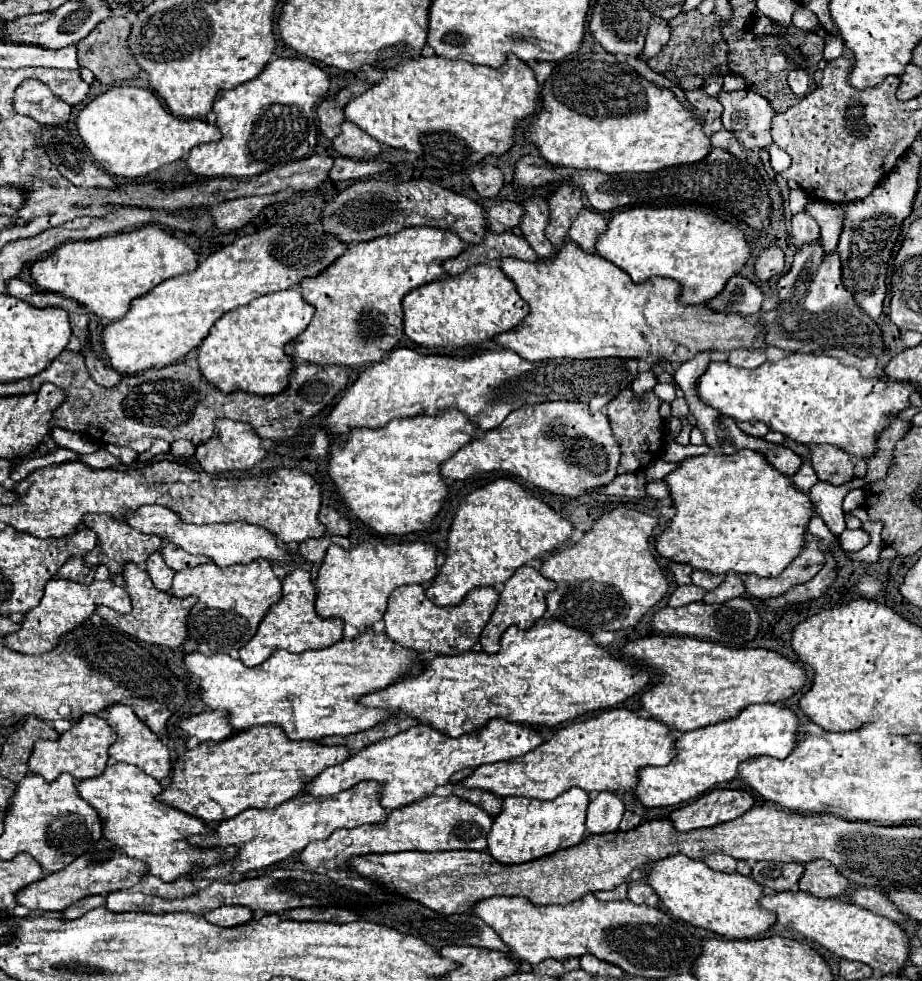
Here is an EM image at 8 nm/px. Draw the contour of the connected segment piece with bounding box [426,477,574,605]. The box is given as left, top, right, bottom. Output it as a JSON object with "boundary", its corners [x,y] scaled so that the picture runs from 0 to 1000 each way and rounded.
{"boundary":[[[549,486],[538,488],[512,501],[497,517],[495,527],[488,537],[488,545],[486,545],[484,574],[477,578],[471,594],[462,600],[462,607],[471,617],[499,617],[503,609],[508,607],[508,602],[518,600],[518,598],[538,598],[540,594],[549,594],[562,578],[575,574],[581,568],[599,564],[605,556],[614,554],[620,547],[620,541],[623,537],[616,529],[599,521],[586,509],[570,503],[560,490],[549,488]]]}

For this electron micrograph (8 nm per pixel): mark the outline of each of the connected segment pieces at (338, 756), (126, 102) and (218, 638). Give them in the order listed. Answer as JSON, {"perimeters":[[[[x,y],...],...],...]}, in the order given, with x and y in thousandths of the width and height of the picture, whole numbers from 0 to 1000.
{"perimeters":[[[[282,739],[267,745],[258,745],[241,757],[221,755],[213,764],[202,766],[189,780],[187,798],[182,804],[174,808],[174,817],[184,823],[193,823],[210,833],[217,833],[223,839],[236,839],[243,835],[252,835],[267,825],[295,825],[323,808],[328,808],[330,800],[334,800],[341,792],[345,792],[354,782],[367,780],[380,772],[375,761],[354,761],[345,755],[315,755],[302,739]]],[[[121,89],[87,113],[82,127],[100,160],[113,174],[137,182],[156,180],[180,166],[197,162],[213,148],[241,142],[234,127],[217,121],[193,121],[178,111],[165,93],[150,89]]],[[[286,570],[275,572],[273,576],[254,576],[245,580],[226,574],[191,584],[187,604],[191,609],[215,607],[215,615],[204,629],[206,651],[232,666],[249,666],[254,670],[258,668],[258,662],[275,649],[291,621],[304,613],[306,594],[297,586],[295,576]]]]}

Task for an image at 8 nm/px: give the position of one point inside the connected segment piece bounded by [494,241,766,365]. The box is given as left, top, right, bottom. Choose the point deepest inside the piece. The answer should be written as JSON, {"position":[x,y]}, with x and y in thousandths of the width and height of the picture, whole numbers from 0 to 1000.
{"position":[630,313]}

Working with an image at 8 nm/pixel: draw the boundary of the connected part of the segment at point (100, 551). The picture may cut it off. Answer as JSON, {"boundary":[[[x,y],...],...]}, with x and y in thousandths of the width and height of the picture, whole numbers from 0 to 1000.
{"boundary":[[[103,524],[103,529],[98,531],[99,525],[94,525],[91,530],[91,535],[97,539],[100,539],[106,547],[106,555],[98,564],[91,566],[91,574],[95,578],[106,578],[106,576],[113,576],[119,584],[119,590],[126,588],[126,586],[132,586],[134,582],[134,576],[139,572],[148,574],[148,576],[156,576],[161,566],[163,564],[169,564],[174,562],[174,556],[176,556],[176,549],[169,547],[169,545],[158,545],[145,537],[141,537],[139,533],[134,531],[128,531],[127,529],[113,524]]]}

